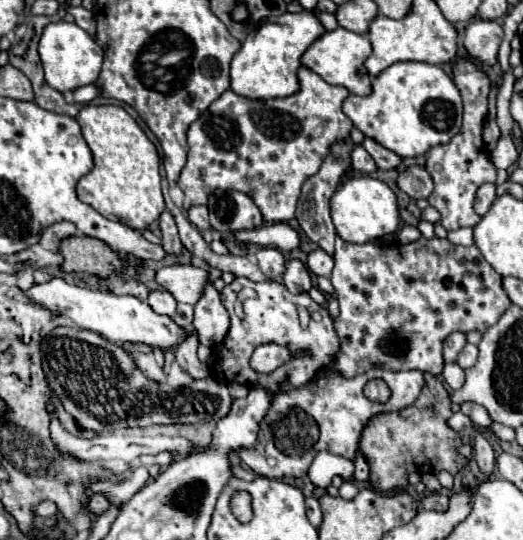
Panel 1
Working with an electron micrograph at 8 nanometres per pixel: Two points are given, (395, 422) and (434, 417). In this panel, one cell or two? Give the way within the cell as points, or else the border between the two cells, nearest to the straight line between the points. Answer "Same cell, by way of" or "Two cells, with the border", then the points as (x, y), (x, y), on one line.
Same cell, by way of (414, 432)

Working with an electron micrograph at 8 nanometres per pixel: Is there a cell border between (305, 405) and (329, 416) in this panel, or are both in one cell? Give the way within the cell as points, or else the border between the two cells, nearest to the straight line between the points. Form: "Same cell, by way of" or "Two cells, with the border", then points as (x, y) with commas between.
Same cell, by way of (317, 415)

